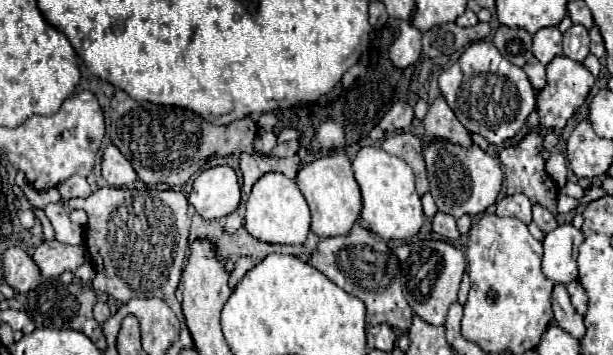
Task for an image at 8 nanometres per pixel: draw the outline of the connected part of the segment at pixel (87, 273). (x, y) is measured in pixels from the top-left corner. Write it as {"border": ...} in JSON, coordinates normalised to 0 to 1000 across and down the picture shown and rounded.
{"border":[[[139,738],[139,744],[132,744],[126,761],[122,761],[122,777],[132,789],[132,794],[145,794],[145,789],[152,789],[155,783],[155,761],[152,761],[152,744],[148,738]]]}

